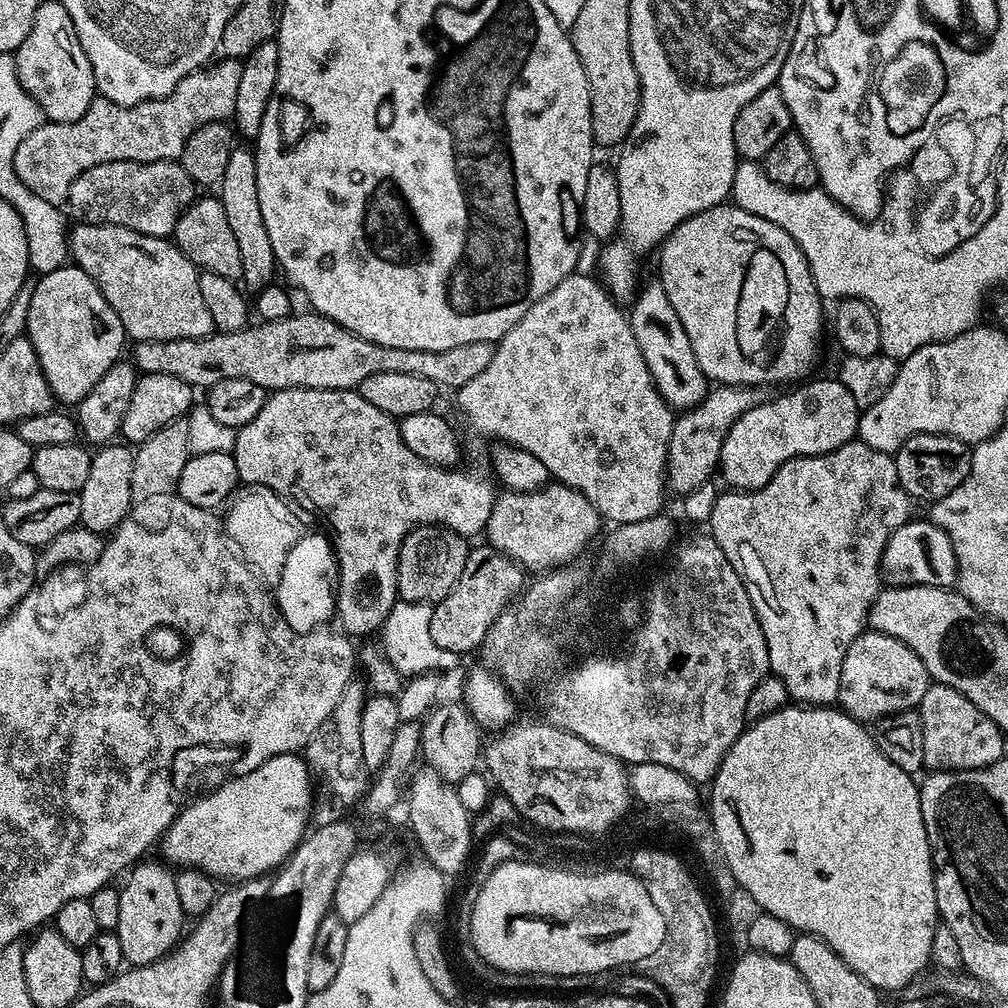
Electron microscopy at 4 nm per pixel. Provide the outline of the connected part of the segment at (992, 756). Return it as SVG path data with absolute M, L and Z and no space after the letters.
M929 683L918 705L922 732L923 767L934 772L965 772L1005 759L1005 733L970 698L945 684Z

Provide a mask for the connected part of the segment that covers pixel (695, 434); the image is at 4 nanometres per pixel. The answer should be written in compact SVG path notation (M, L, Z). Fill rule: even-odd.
M716 384L698 402L698 406L681 411L672 421L670 446L668 447L668 474L666 488L669 493L677 492L683 498L700 485L711 481L720 463L722 442L742 414L754 406L764 403L766 396L760 388L739 384Z

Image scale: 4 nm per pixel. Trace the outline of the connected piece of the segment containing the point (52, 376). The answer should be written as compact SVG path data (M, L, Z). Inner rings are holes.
M65 266L53 272L43 273L36 280L34 298L30 298L30 314L26 329L28 341L38 354L38 362L42 366L42 374L50 386L53 397L69 406L75 406L86 398L86 394L94 392L105 374L121 359L120 351L126 343L126 335L122 322L114 312L110 303L103 297L102 290L95 284L94 278L77 266Z

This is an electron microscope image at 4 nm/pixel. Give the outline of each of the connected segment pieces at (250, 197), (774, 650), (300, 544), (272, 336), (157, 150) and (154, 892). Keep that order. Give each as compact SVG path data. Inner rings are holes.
M233 147L230 162L226 162L226 174L218 185L218 199L226 210L226 222L238 238L238 250L242 250L242 280L260 290L273 283L277 275L276 255L270 246L270 234L266 234L266 222L262 222L262 210L258 207L258 178L256 177L256 154L251 147ZM220 191L220 192L219 192Z
M858 438L821 456L799 456L793 460L787 460L774 474L774 478L766 482L766 486L751 490L724 490L717 495L706 523L710 529L710 535L718 542L722 554L726 554L730 566L734 566L734 570L742 578L746 586L746 594L750 594L750 602L754 606L756 617L760 619L762 634L766 638L768 667L771 675L782 678L789 697L797 705L832 706L839 701L842 658L846 658L846 650L850 650L850 642L854 642L854 638L858 638L860 633L865 631L868 611L882 587L880 559L884 557L886 542L894 534L894 530L908 523L910 519L908 503L910 503L910 497L900 485L895 459L889 453L866 446Z
M325 534L301 535L287 554L283 574L276 585L274 600L280 613L286 618L288 626L299 633L321 629L335 615L335 591L337 589L339 568L331 539Z
M315 310L305 316L293 314L281 320L256 322L237 332L211 334L200 340L142 341L135 345L134 364L141 373L172 372L174 378L191 384L193 389L208 390L223 379L248 379L265 390L281 388L359 389L370 374L419 374L430 378L441 389L459 390L494 358L493 341L470 342L450 350L402 350L382 346L338 326Z
M220 58L179 80L172 94L162 100L147 100L127 108L97 98L90 110L78 118L78 122L40 124L18 145L14 154L14 170L34 195L60 206L67 201L70 186L74 186L78 177L99 164L119 160L143 164L159 160L179 161L186 138L190 138L194 130L210 122L228 122L235 117L238 78L242 78L240 65L239 60Z
M141 859L127 873L128 881L120 888L118 926L114 931L122 945L124 963L128 966L155 964L163 960L181 943L186 932L186 917L182 902L178 902L176 872L159 859L148 859Z

